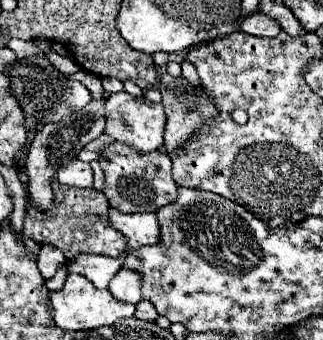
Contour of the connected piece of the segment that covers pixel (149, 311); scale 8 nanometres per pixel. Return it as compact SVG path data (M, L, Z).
M142 299L138 305L136 305L136 313L134 313L136 319L142 319L142 321L156 321L158 313L154 309L154 305L146 299Z

